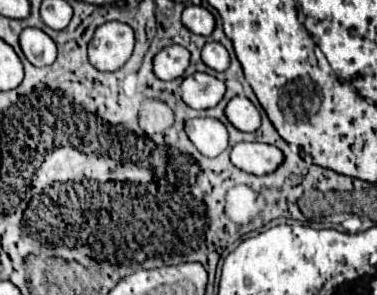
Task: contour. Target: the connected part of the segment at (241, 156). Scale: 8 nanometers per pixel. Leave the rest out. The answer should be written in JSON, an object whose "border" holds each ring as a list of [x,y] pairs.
{"border":[[[238,142],[232,152],[230,160],[236,168],[262,176],[268,172],[274,172],[278,164],[282,164],[284,156],[278,148],[270,144],[260,144],[260,142]]]}

